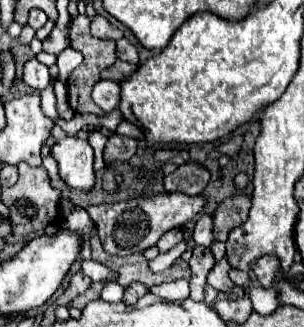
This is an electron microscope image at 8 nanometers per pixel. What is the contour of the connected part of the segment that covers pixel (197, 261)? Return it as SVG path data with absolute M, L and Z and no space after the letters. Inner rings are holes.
M194 246L194 254L190 258L190 270L192 270L192 280L190 280L190 298L192 300L204 300L204 286L206 286L206 276L216 264L210 248L204 246Z

